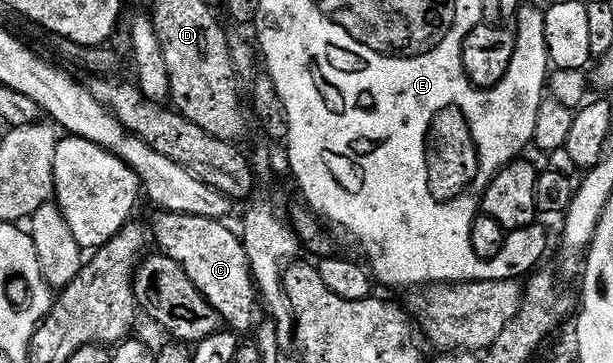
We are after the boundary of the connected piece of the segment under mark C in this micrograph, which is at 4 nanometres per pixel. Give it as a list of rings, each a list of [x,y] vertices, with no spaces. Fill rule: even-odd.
[[[159,212],[157,216],[154,229],[152,225],[152,237],[158,240],[162,248],[159,250],[184,267],[188,279],[196,283],[196,291],[212,303],[219,318],[234,333],[253,334],[264,320],[264,306],[258,296],[258,286],[250,276],[248,255],[242,246],[241,236],[235,230],[233,233],[222,221],[179,213]]]

